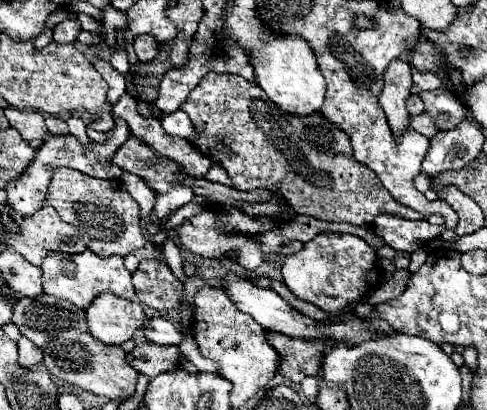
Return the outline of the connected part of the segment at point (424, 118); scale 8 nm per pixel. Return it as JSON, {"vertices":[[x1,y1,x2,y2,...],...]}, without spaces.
{"vertices":[[422,112,420,116,414,116,414,118,410,120,410,126,412,126,416,132,420,132,422,136,426,136,426,138,432,138,432,136,438,132,434,120,432,120,426,112]]}

